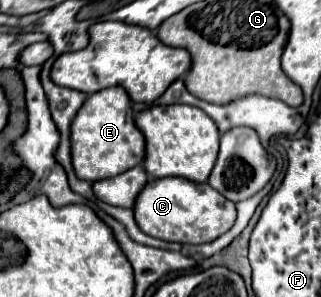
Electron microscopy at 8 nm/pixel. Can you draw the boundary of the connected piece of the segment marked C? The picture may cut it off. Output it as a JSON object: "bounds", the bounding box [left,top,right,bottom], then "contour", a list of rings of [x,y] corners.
{"bounds":[134,177,236,245],"contour":[[[164,177],[150,181],[136,199],[134,215],[138,227],[156,239],[202,245],[218,239],[232,229],[236,221],[236,203],[228,201],[208,183],[194,183],[182,177]]]}

